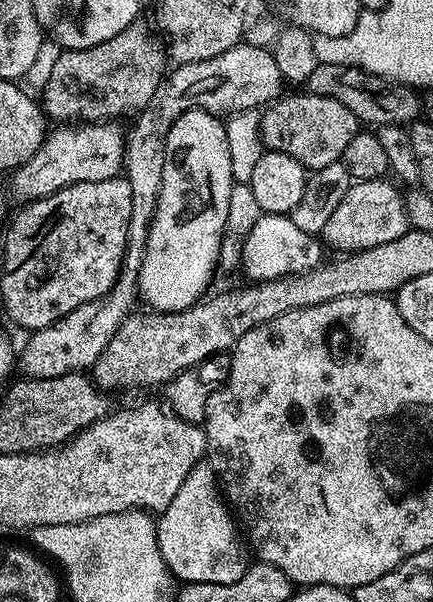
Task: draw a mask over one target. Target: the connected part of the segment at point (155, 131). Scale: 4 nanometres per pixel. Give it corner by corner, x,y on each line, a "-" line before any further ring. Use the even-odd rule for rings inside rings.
246,42
225,50
225,54
217,54
217,58
205,58
205,62
191,62
172,67
164,75
153,98
149,98
147,105
134,119
135,126
125,136
125,175
129,186
133,186
133,214
129,218
129,243
127,252
123,256
123,268
115,280
115,285
103,295
101,300
94,300
85,306
77,306
77,310
73,310
68,316
61,317
56,324
32,331
28,335
31,337
28,338
27,345
24,348
22,345
21,348
21,368
27,371
24,373
30,379
57,378
70,372
83,372
90,369
99,361
99,355
103,353
105,346
109,346
109,342
115,337
124,320
136,311
135,300
140,299
139,271
147,254
147,237
151,234
152,227
156,223
156,215
161,208
159,191
163,188
163,172
165,176
165,169
169,164
167,135
173,122
177,122
181,114
191,112
195,108
202,112
212,112
214,116
220,118
232,118
244,112
259,110
280,99
284,91
283,87
285,87
285,81
277,68
274,55
266,47
257,47

